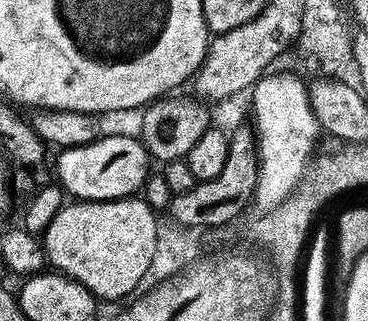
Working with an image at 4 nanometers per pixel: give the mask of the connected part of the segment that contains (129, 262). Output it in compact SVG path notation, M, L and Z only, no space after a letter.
M139 196L112 202L75 200L70 204L60 208L41 234L46 261L52 262L58 273L80 282L96 299L134 295L160 241L156 211Z

